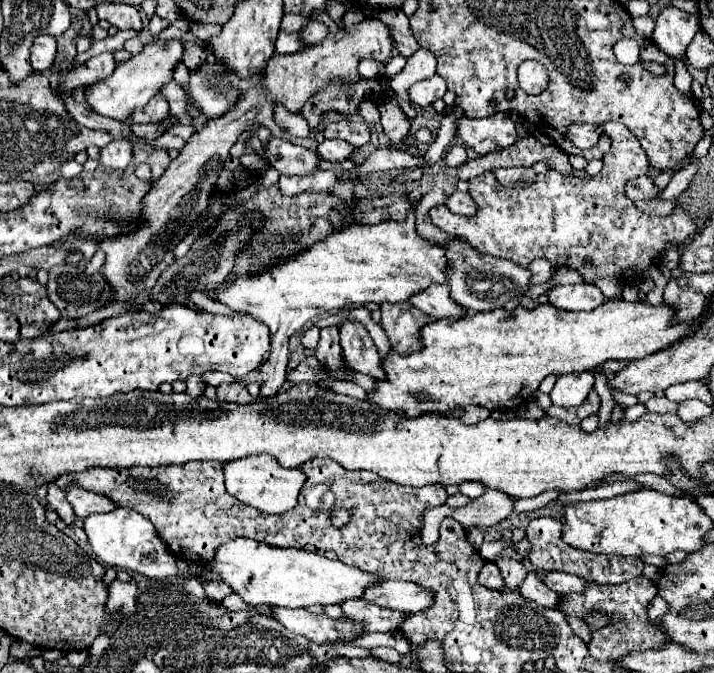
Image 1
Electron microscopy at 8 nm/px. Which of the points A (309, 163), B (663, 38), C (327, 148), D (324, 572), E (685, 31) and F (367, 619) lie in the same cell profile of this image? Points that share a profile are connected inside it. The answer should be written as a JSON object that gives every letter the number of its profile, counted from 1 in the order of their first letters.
{"A":1,"B":2,"C":3,"D":4,"E":2,"F":5}

